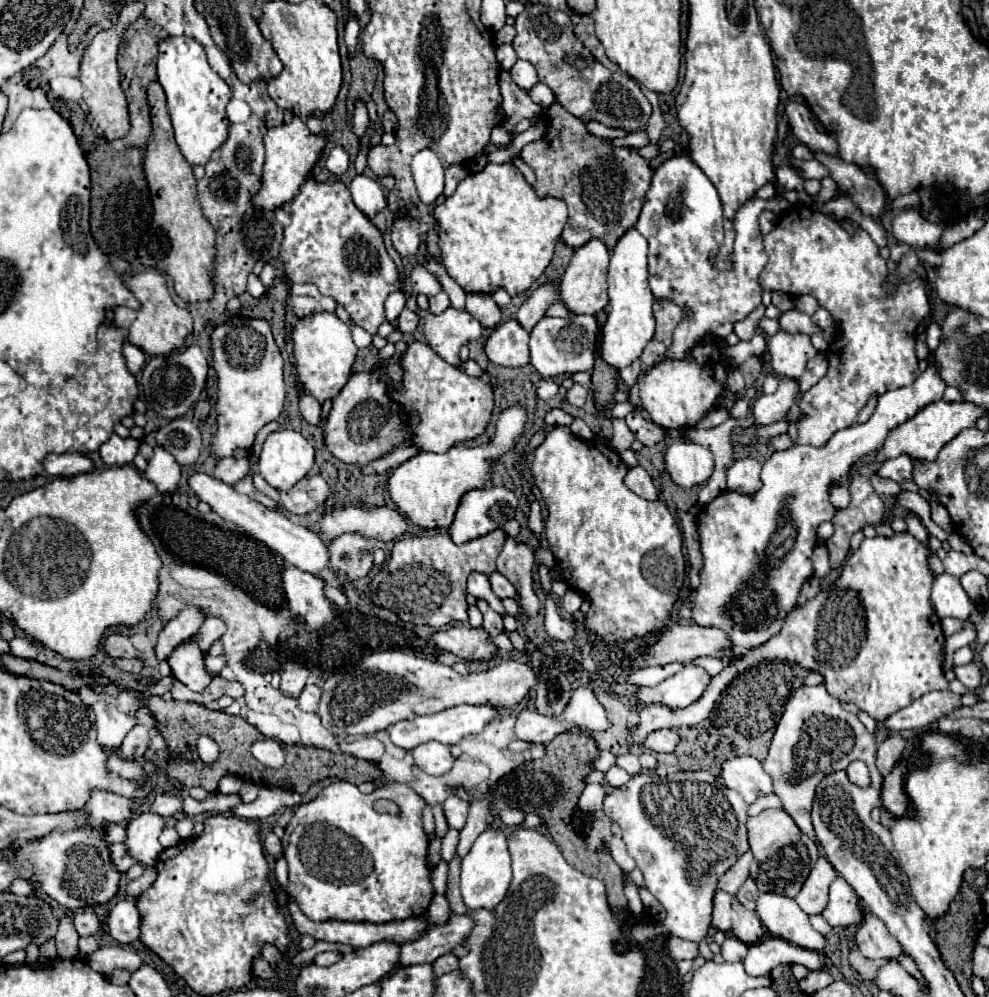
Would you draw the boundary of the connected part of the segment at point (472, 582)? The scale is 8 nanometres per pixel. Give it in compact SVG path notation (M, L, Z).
M479 572L471 574L469 580L467 580L467 592L469 592L471 596L475 596L475 598L483 598L483 600L487 600L489 606L491 606L495 612L499 612L499 614L505 612L501 600L499 600L499 598L493 594L493 590L491 590L489 574L479 574Z

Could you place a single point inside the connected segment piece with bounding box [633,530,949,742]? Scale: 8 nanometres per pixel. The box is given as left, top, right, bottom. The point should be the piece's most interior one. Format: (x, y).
(883, 636)

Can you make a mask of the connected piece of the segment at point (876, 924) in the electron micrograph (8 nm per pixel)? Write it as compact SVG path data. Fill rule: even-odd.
M867 914L863 924L859 924L859 930L855 934L857 946L865 958L901 958L905 956L903 946L895 942L895 936L889 934L889 930L883 926L883 920L879 920L873 914Z

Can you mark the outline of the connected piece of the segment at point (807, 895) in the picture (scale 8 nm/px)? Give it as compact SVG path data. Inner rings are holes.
M821 856L813 866L801 892L795 896L795 902L799 904L799 908L805 914L821 914L823 906L827 906L827 892L835 878L837 878L835 868Z

